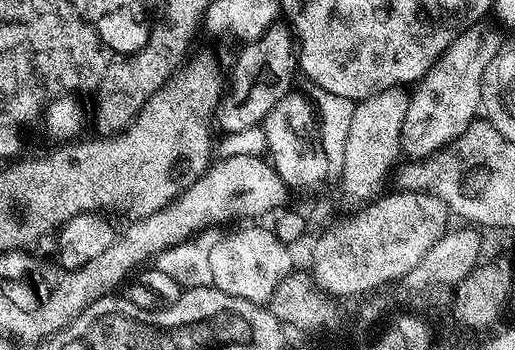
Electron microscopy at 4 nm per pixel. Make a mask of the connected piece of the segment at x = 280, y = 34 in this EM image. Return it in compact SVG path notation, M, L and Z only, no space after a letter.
M288 25L269 26L263 36L254 42L244 43L237 54L237 63L233 66L233 75L228 75L227 89L217 105L215 126L225 134L238 134L244 130L260 127L267 112L283 100L283 96L294 89L293 77L299 74L299 59L295 35Z

